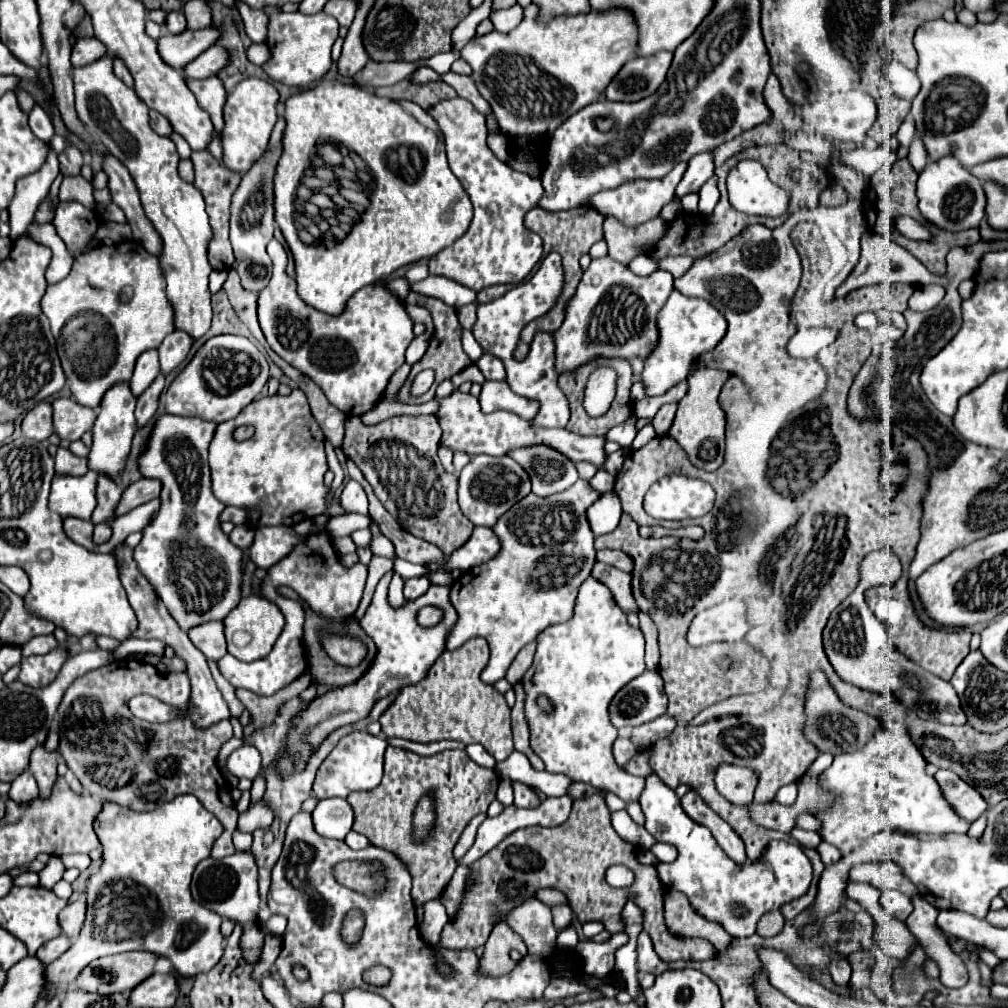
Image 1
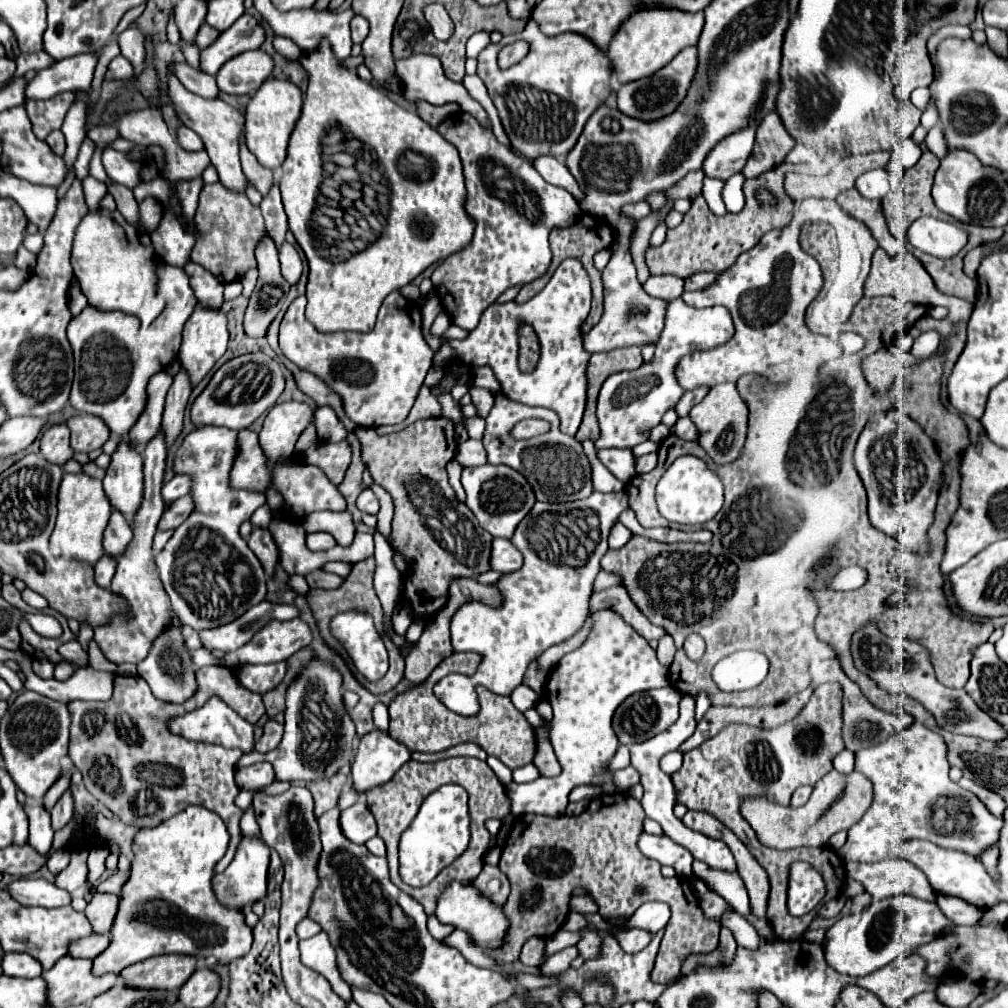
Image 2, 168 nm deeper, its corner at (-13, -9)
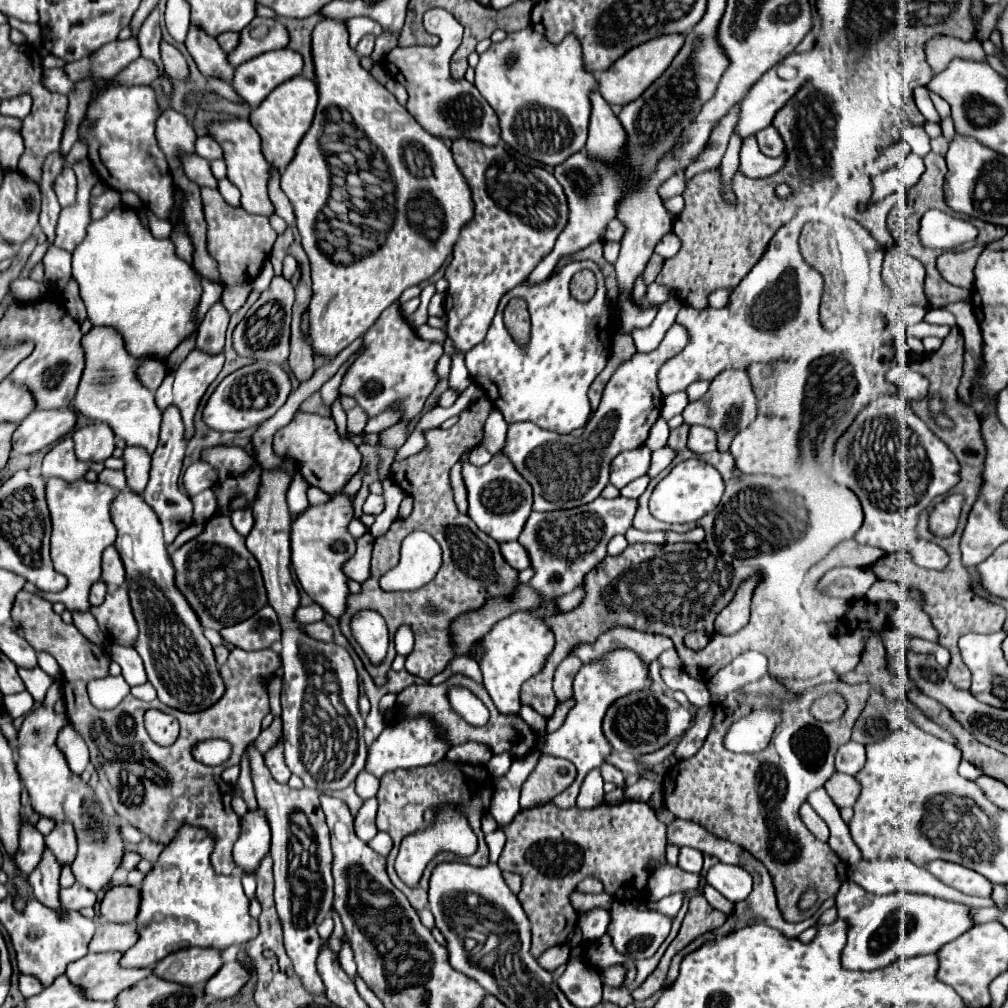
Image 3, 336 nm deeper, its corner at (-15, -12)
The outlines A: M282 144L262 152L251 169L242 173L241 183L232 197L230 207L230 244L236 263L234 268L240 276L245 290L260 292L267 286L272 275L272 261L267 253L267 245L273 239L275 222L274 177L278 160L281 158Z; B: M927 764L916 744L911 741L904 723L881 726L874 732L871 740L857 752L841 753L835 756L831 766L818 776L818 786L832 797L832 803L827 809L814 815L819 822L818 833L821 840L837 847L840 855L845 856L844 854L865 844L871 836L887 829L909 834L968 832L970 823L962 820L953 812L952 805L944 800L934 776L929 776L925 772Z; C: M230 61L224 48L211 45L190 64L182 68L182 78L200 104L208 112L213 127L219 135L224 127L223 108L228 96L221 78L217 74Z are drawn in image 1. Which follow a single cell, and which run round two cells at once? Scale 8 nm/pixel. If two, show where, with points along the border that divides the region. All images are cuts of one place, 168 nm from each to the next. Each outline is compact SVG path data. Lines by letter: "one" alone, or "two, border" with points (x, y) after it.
A: one
B: one
C: two, border (216, 75), (213, 74), (186, 81)

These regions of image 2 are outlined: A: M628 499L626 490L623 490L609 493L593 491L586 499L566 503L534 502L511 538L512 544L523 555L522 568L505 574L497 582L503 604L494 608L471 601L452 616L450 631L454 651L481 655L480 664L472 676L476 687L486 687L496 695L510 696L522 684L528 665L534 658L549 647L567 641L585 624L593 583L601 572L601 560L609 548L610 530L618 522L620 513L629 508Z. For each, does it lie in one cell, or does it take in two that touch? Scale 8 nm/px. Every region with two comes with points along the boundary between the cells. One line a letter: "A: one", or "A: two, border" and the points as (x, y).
A: one

